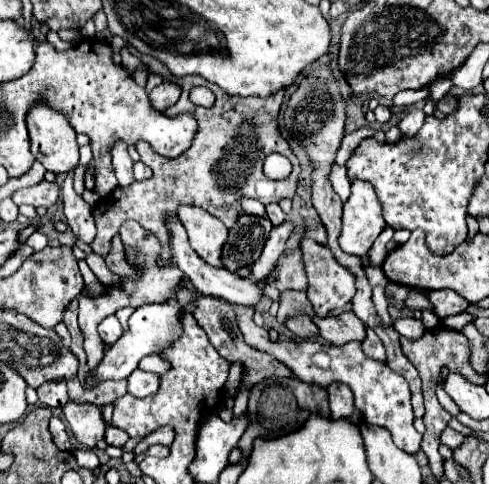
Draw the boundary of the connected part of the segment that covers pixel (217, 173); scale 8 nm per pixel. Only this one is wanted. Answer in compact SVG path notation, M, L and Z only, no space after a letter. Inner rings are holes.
M144 57L144 65L150 67L152 73L162 75L166 81L176 83L182 87L180 101L166 111L168 117L176 117L182 113L192 113L198 121L198 129L194 135L194 141L188 151L184 151L178 159L172 161L172 165L152 165L152 151L146 147L138 147L140 159L148 163L148 167L154 171L152 179L132 183L128 187L116 187L114 193L104 197L98 207L94 209L94 221L98 227L98 233L94 241L90 243L92 251L98 255L106 255L110 251L110 241L118 233L120 225L126 219L136 219L144 229L150 229L164 245L164 253L160 261L164 265L172 265L170 249L168 249L168 231L164 227L164 211L176 213L176 205L200 205L208 213L216 215L228 229L234 225L238 211L240 211L240 195L252 197L262 201L262 205L278 203L280 199L288 197L292 199L296 193L296 183L300 175L300 165L296 155L292 153L290 145L278 131L278 111L284 99L284 89L276 91L274 95L266 99L252 99L252 97L230 97L228 93L220 91L216 95L216 103L210 109L196 107L188 101L190 93L190 77L174 79L160 61L154 61L154 57ZM264 153L282 153L292 161L292 173L286 181L274 181L268 179L262 173L262 161Z

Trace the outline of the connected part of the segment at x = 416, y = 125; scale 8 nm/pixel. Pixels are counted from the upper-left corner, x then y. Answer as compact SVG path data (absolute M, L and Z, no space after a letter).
M410 107L410 109L404 113L404 117L398 121L398 129L400 129L404 135L414 135L414 133L418 133L418 129L422 127L424 117L426 117L426 113L424 113L420 107Z

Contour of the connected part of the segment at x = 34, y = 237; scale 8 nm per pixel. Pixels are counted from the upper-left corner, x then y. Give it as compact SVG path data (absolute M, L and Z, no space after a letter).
M36 229L30 237L28 237L28 241L26 241L34 251L40 251L40 249L44 249L46 245L48 245L48 237L40 231L40 229Z

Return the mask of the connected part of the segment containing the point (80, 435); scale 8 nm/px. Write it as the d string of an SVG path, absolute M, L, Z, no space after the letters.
M66 403L62 413L74 433L74 437L88 449L94 449L100 439L104 439L106 423L102 419L100 407L92 403Z

